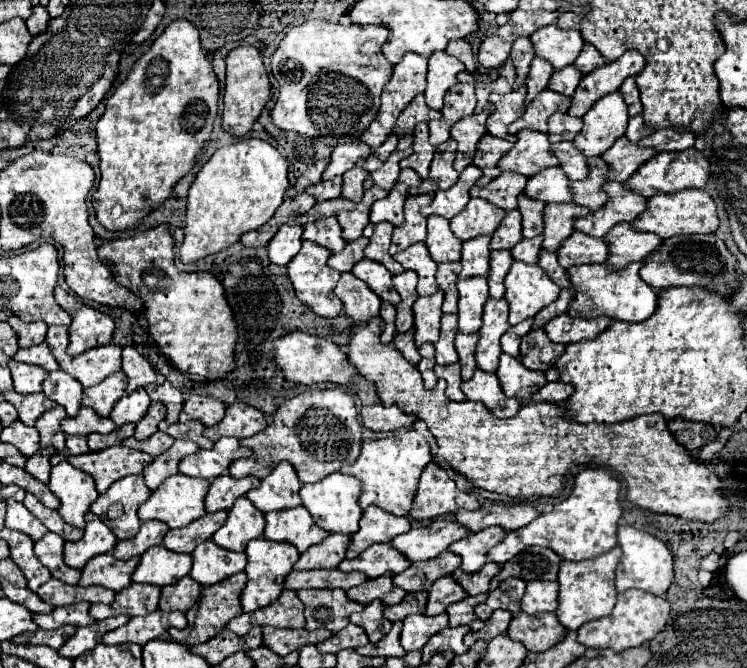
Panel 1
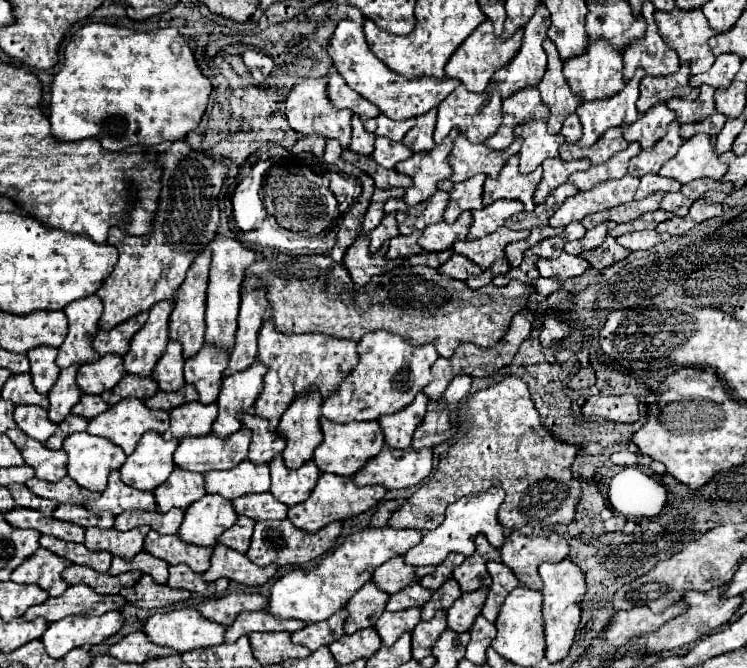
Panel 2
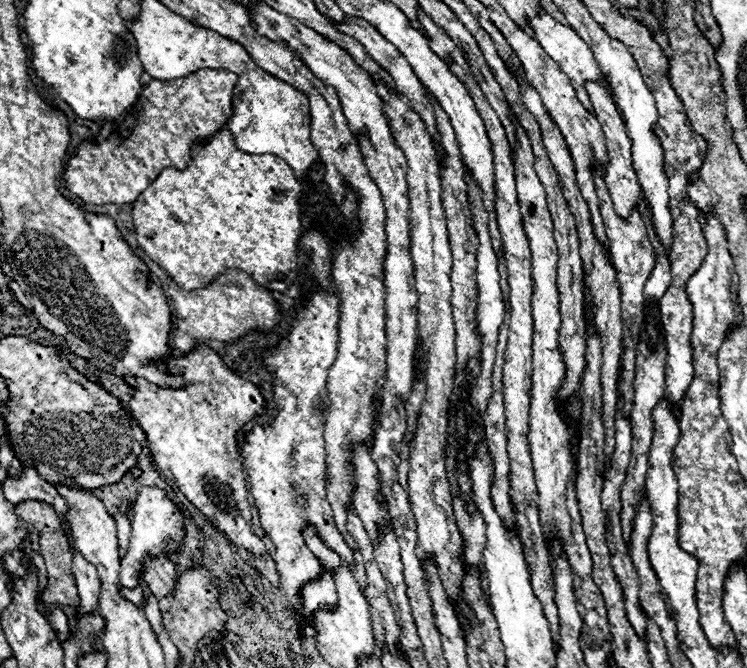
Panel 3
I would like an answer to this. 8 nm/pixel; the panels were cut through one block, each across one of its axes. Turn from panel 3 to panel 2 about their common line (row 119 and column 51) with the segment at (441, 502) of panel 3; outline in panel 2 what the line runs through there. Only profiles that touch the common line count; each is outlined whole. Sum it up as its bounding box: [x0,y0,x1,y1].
[48,364,82,424]

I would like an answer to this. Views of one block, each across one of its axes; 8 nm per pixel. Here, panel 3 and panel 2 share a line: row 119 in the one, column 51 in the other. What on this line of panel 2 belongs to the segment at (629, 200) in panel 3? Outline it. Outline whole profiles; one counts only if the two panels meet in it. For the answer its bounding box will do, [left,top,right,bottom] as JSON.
[24,584,126,622]

